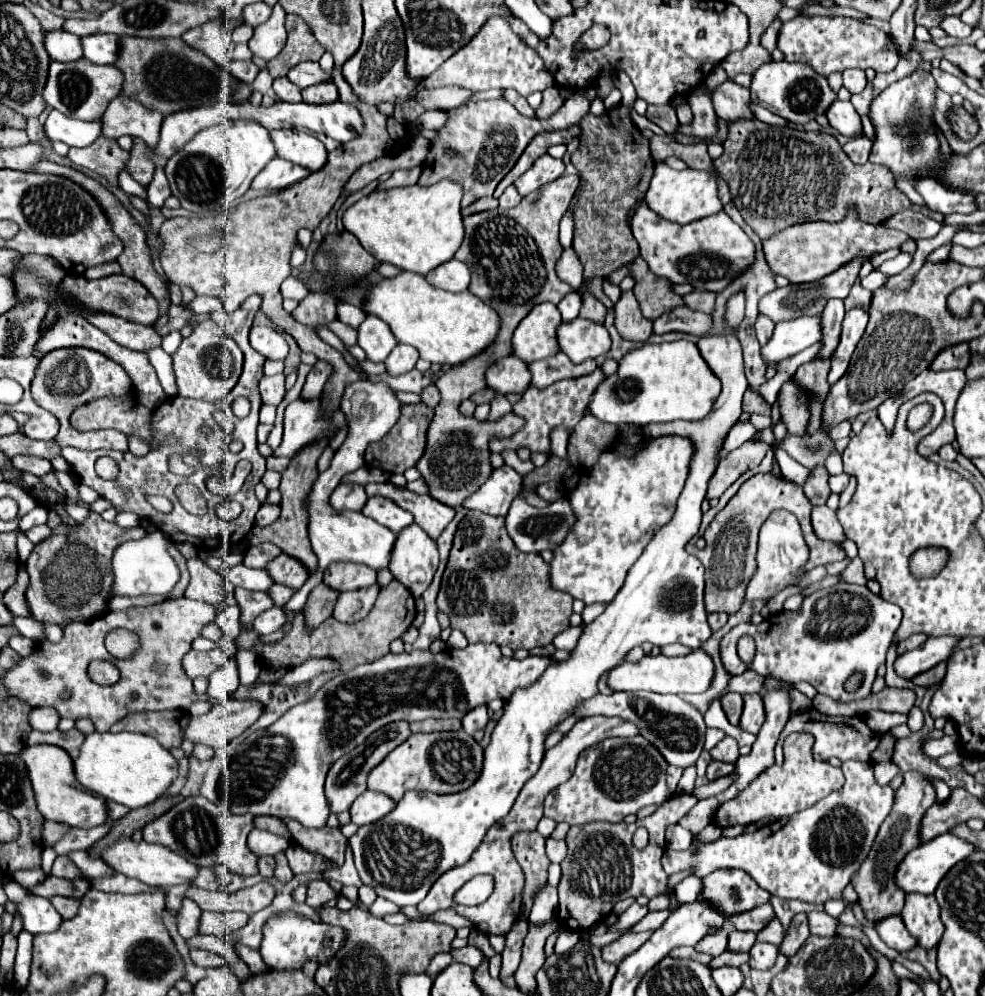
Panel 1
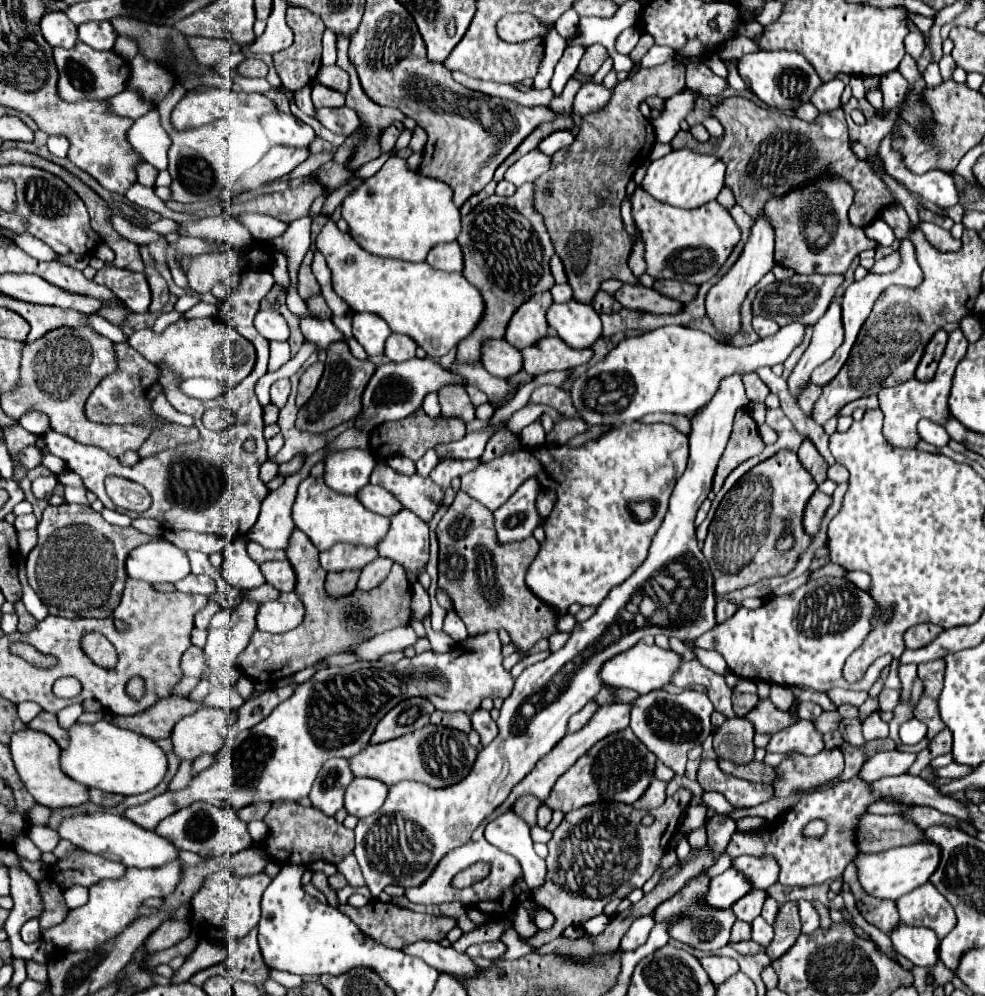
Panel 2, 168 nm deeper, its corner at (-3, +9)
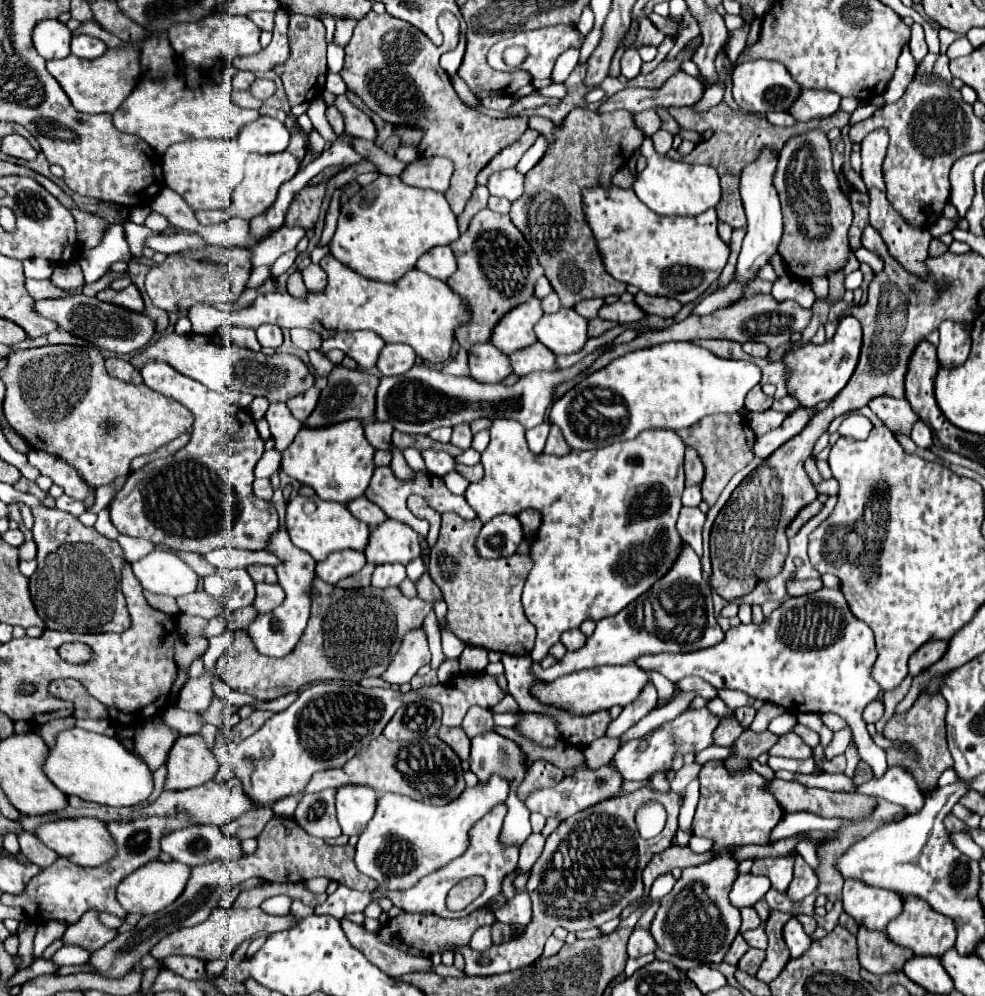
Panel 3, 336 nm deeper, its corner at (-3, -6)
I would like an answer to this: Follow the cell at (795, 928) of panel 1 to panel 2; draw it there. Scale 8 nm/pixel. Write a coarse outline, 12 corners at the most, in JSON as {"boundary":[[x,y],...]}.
{"boundary":[[797,902],[783,904],[765,952],[783,956],[801,934]]}

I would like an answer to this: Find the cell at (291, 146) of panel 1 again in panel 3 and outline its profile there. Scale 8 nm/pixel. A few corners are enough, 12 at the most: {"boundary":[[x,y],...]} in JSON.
{"boundary":[[259,117],[239,133],[245,151],[287,151],[291,135],[283,123]]}

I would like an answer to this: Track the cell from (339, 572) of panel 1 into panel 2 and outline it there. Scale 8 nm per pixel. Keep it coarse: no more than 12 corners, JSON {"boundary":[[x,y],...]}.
{"boundary":[[335,544],[321,552],[327,572],[361,570],[375,548]]}

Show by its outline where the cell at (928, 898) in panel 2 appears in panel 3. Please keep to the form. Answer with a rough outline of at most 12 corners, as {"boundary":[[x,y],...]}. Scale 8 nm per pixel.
{"boundary":[[919,897],[887,925],[893,943],[915,955],[955,945],[953,919]]}

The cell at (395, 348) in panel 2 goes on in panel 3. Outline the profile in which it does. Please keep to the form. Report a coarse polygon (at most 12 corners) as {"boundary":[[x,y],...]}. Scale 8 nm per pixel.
{"boundary":[[385,345],[377,369],[403,375],[415,363],[409,345]]}

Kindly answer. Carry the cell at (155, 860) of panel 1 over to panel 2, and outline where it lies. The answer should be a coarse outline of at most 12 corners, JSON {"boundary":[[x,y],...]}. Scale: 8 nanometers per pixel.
{"boundary":[[109,812],[75,814],[59,836],[77,848],[159,868],[177,848]]}

